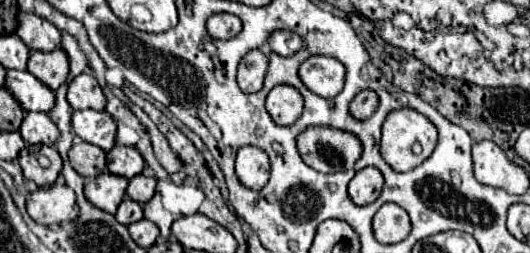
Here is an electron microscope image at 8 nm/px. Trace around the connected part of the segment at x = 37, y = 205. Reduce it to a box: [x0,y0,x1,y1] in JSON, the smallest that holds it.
[27,175,79,224]

